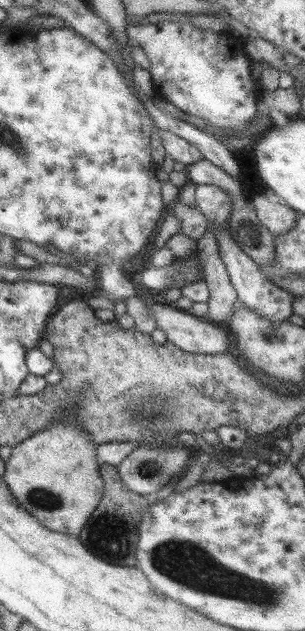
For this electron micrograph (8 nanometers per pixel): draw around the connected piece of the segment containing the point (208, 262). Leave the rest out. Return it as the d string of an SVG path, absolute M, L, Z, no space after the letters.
M207 231L198 240L195 240L195 243L197 251L200 253L200 261L202 261L203 280L209 291L208 301L206 301L208 309L206 309L204 319L225 325L238 304L238 297L230 283L224 263L220 260L216 236Z

